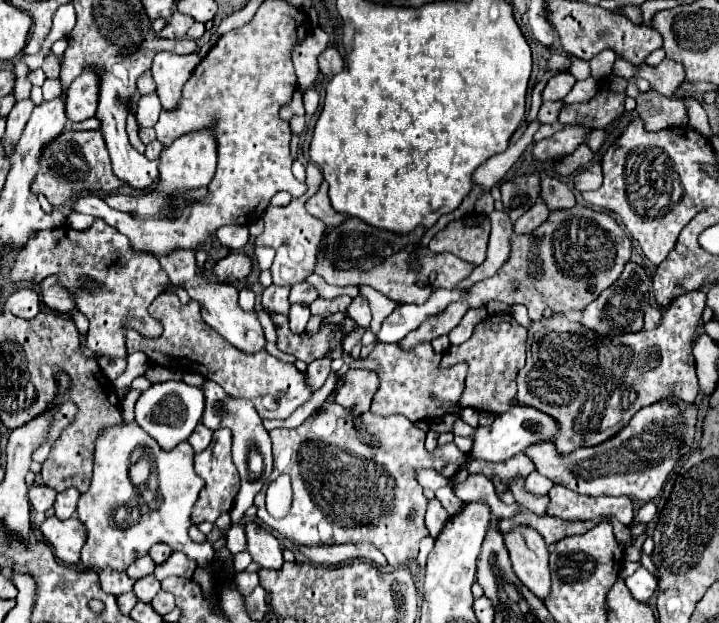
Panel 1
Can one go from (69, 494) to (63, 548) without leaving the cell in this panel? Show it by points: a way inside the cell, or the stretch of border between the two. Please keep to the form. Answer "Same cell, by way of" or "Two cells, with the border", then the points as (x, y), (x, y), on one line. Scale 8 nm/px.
Two cells, with the border (55, 516), (61, 520), (68, 520), (70, 519), (70, 517), (76, 515)

